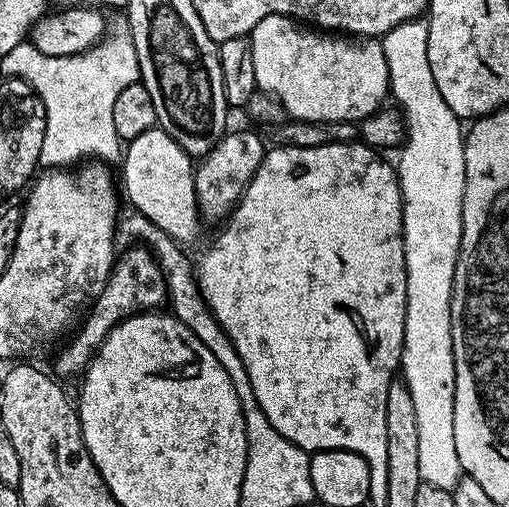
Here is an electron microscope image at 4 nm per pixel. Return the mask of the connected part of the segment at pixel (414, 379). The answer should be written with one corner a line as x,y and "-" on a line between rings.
423,18
411,19
400,23
382,36
384,53
388,62
388,90
395,106
403,114
406,138
399,148
400,167
395,168
396,178
400,181
400,200
404,203
404,256
406,257
406,277
408,278
408,304
404,318
404,354
402,356
402,382
410,389
410,397
414,397
414,409
418,416
418,473
423,482
434,485
438,489
451,491
460,480
461,469
458,461
458,449
454,449
454,389
456,374
454,373
454,353
452,352
452,322
450,321
450,301
452,300
452,282
454,269
460,252
462,241
462,197
466,185
466,161
464,160
464,136
462,121
452,112
450,105
442,101
442,93
438,93
438,85
434,85
434,73
430,73
430,57
426,57
426,41
428,40
428,24

